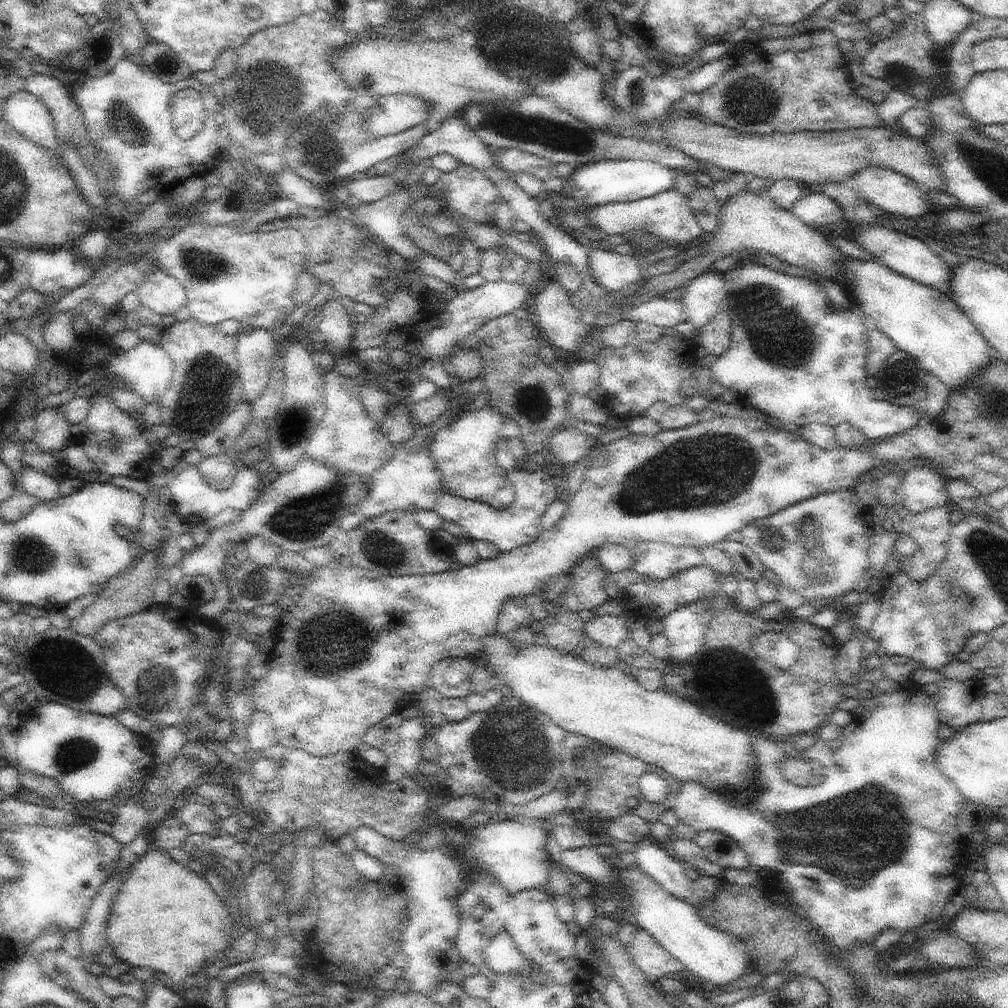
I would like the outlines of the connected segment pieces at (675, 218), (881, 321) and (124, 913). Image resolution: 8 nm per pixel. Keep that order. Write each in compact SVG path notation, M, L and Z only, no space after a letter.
M677 185L657 195L637 201L625 203L608 203L596 205L589 210L589 224L598 227L603 233L622 234L638 229L646 229L653 234L654 239L666 242L667 245L689 246L704 234L692 212L691 200L688 195L678 191Z
M769 186L758 192L748 188L731 196L722 205L718 230L707 245L706 252L684 262L678 272L662 273L652 280L648 279L638 298L680 298L684 292L678 290L686 290L697 276L704 274L717 260L752 249L756 253L773 254L788 264L836 281L858 303L864 317L872 318L877 328L887 334L897 348L918 359L928 373L935 374L951 390L960 388L989 363L991 344L986 342L966 313L946 293L894 272L876 260L843 256L822 233L800 220L791 209L782 208L771 197L769 190Z
M150 847L132 866L114 895L107 920L107 942L111 952L131 968L148 966L164 973L179 988L188 976L203 972L233 943L233 918L228 907L214 893L204 876L196 874L184 863L174 861L168 852Z

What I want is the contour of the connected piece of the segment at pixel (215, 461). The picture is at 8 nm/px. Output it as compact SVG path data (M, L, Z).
M214 455L210 458L204 457L196 466L213 489L223 491L230 488L236 478L238 469L234 467L233 461L228 455Z

